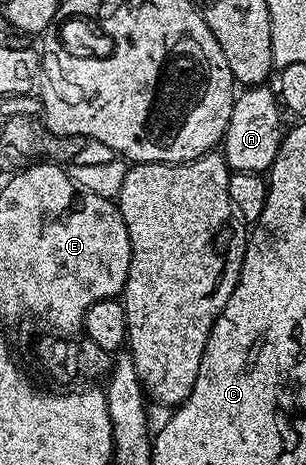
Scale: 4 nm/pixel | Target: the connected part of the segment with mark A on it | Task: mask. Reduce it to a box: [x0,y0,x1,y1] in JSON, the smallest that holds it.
[220,85,284,173]

